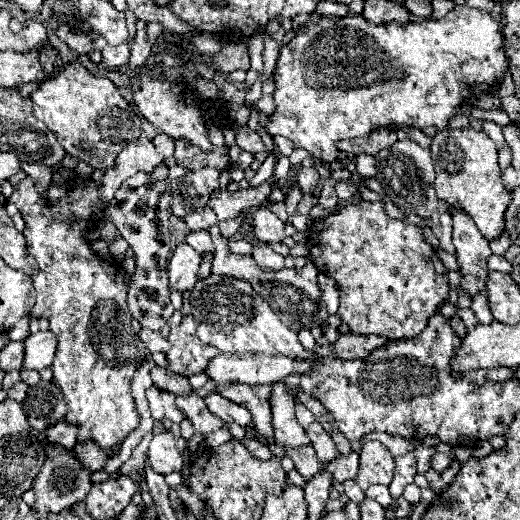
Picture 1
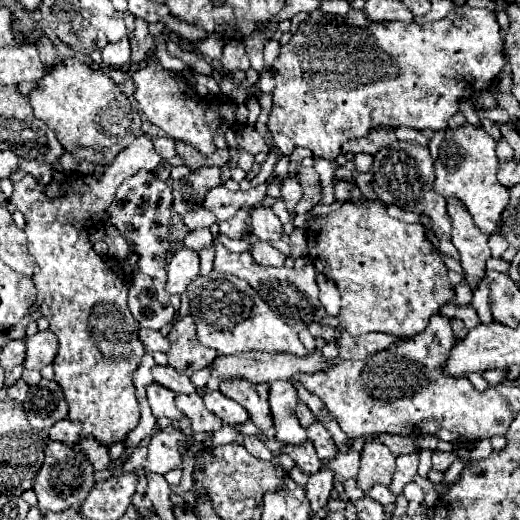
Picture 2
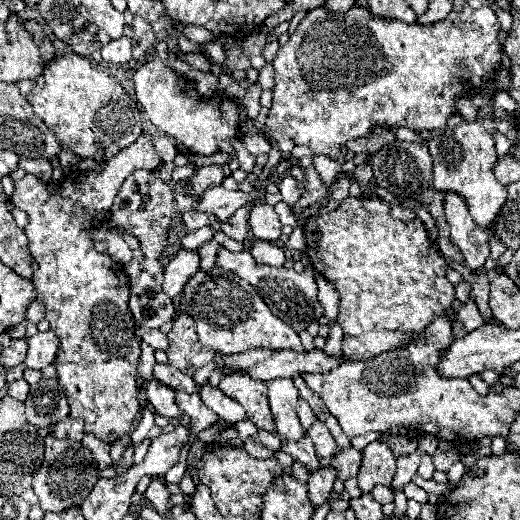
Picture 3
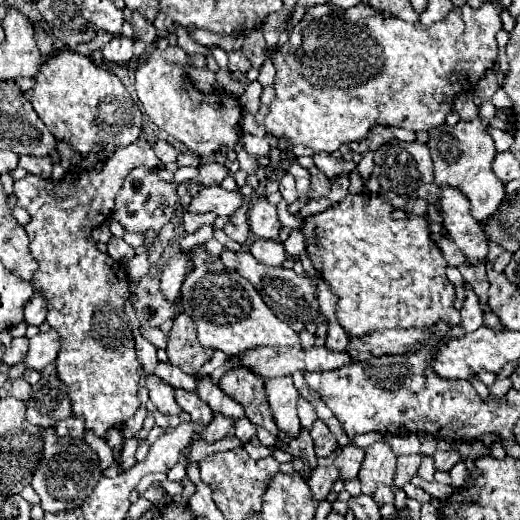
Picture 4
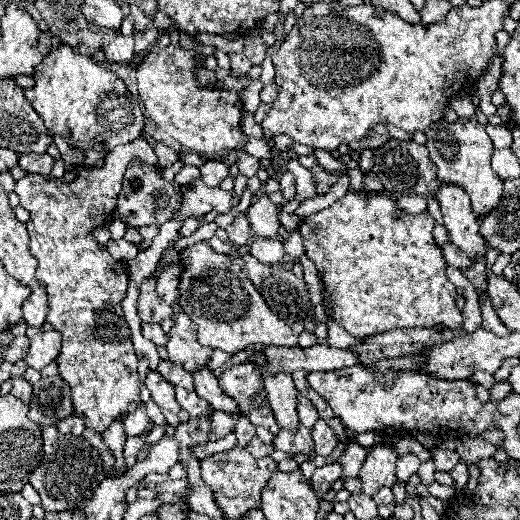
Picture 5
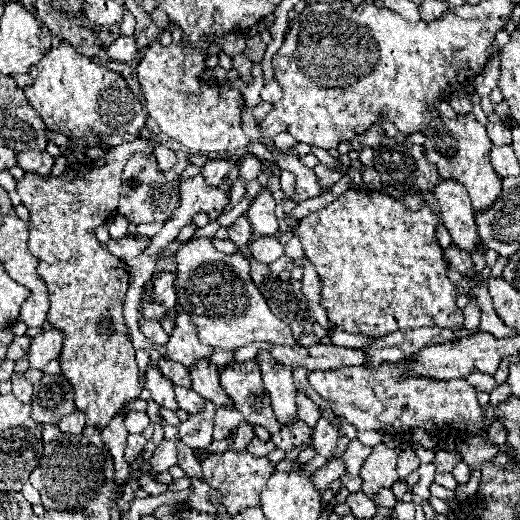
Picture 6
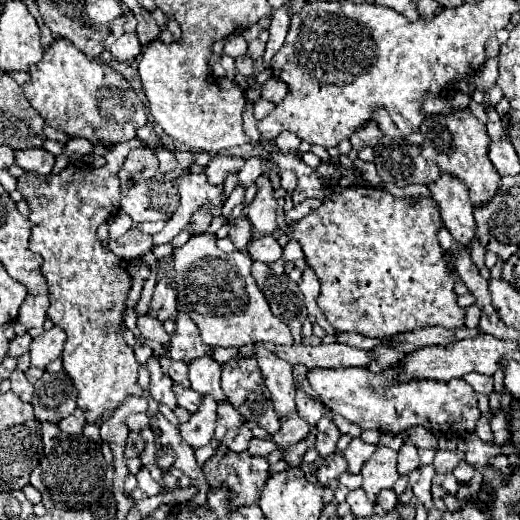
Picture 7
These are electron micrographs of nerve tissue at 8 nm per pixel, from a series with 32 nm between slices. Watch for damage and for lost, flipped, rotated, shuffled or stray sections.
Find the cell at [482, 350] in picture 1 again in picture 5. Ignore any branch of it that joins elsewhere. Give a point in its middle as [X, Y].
[462, 356]

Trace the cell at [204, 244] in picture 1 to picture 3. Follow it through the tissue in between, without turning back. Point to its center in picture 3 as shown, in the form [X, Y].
[197, 239]

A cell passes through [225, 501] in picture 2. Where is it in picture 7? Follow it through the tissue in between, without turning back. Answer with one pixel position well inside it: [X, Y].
[242, 474]

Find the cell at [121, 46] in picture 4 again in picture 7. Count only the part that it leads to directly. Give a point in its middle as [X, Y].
[127, 48]

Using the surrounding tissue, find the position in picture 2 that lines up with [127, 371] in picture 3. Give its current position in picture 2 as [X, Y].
[127, 371]

